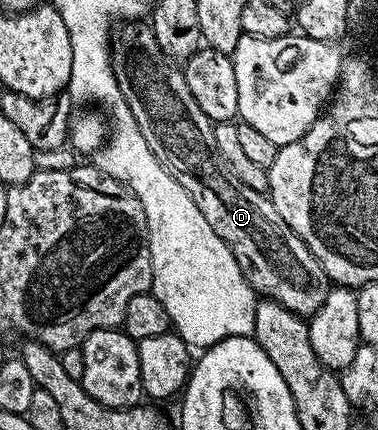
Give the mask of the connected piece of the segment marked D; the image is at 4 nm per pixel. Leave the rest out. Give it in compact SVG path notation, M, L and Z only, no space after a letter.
M125 23L112 34L111 48L109 50L109 62L113 65L113 74L119 83L119 91L131 107L131 115L135 115L135 123L139 123L139 131L143 139L147 139L147 147L159 159L159 163L171 176L191 195L195 207L203 211L203 219L211 223L211 231L227 243L231 255L235 255L235 263L245 276L245 282L253 288L253 292L262 298L279 303L287 307L287 311L296 313L299 317L306 319L313 316L319 307L325 305L325 300L331 288L329 276L325 273L325 268L315 259L315 255L283 223L283 215L275 211L273 202L269 200L265 193L251 191L227 167L227 163L215 149L215 139L213 138L214 122L209 120L207 115L195 103L191 91L187 88L187 79L184 72L174 62L159 51L159 43L155 43L155 35L152 28L145 23Z

